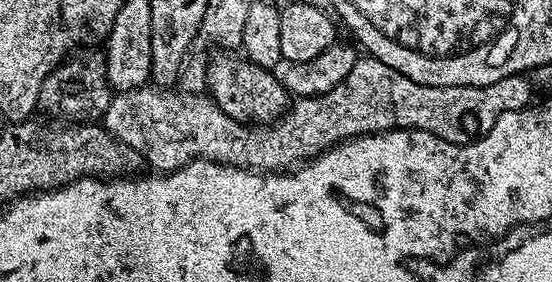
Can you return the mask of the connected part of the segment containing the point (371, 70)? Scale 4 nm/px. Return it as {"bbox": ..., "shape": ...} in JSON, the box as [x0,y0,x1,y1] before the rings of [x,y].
{"bbox":[103,57,535,173],"shape":[[[372,57],[358,58],[354,68],[351,69],[347,77],[339,82],[339,85],[331,89],[330,92],[323,93],[321,96],[307,96],[305,98],[294,98],[291,106],[280,119],[276,120],[272,125],[250,125],[248,123],[240,123],[235,121],[235,117],[227,117],[227,113],[223,113],[223,109],[219,109],[219,105],[213,102],[212,98],[204,97],[200,99],[197,95],[176,95],[176,90],[162,89],[156,85],[144,85],[137,87],[132,91],[122,91],[114,94],[107,105],[107,109],[103,114],[103,126],[110,135],[113,135],[121,143],[131,145],[131,149],[135,149],[137,154],[141,156],[146,164],[149,163],[150,168],[156,169],[161,173],[177,171],[181,167],[186,167],[192,159],[210,159],[216,163],[226,163],[232,167],[244,167],[250,171],[260,171],[262,173],[280,173],[286,169],[296,168],[298,165],[304,164],[306,161],[317,158],[329,148],[335,146],[336,143],[342,143],[345,139],[353,139],[357,135],[375,135],[383,131],[396,131],[404,129],[406,131],[426,131],[427,133],[435,133],[439,138],[446,139],[452,143],[471,143],[474,139],[480,139],[486,135],[495,125],[495,121],[499,121],[499,117],[508,111],[522,111],[523,108],[530,106],[529,99],[535,91],[534,84],[530,82],[524,74],[512,75],[511,77],[503,77],[503,81],[495,81],[495,85],[487,85],[486,87],[432,87],[431,85],[419,85],[415,81],[411,81],[411,77],[403,77],[403,73],[399,73],[395,69],[391,69],[391,65],[383,65],[383,61]]]}

